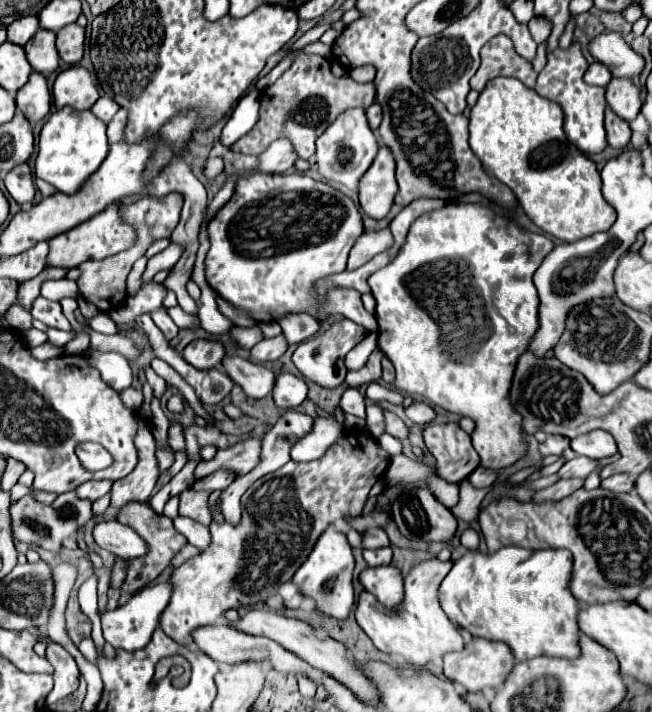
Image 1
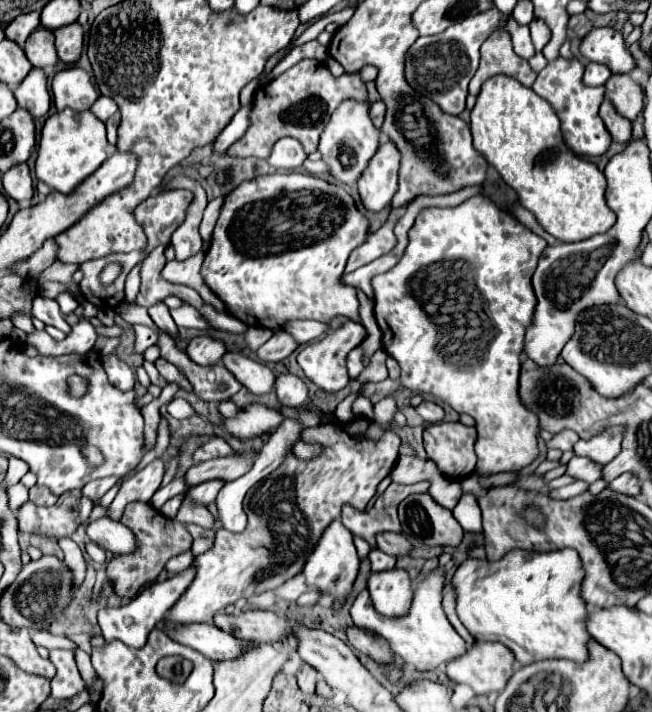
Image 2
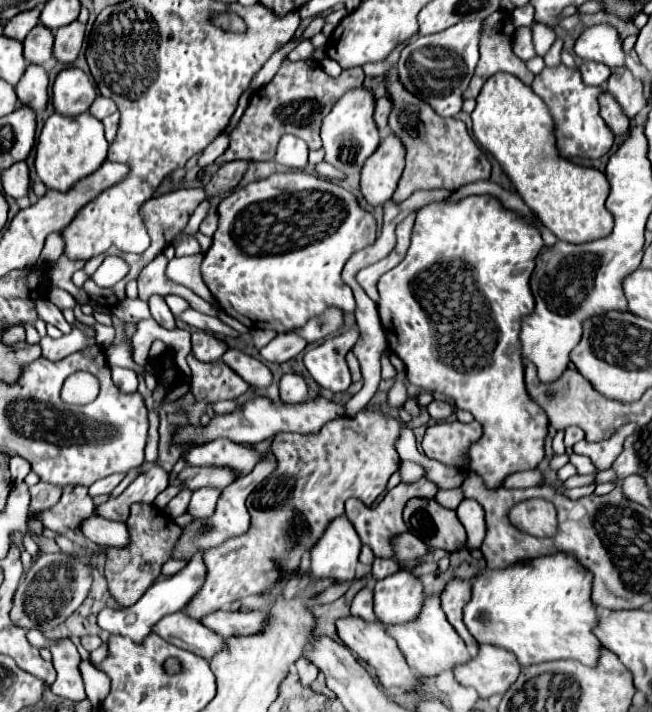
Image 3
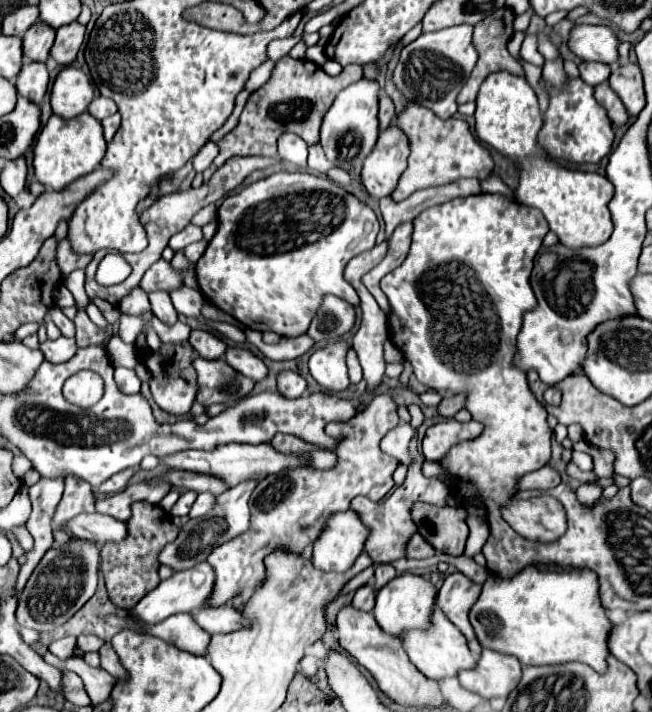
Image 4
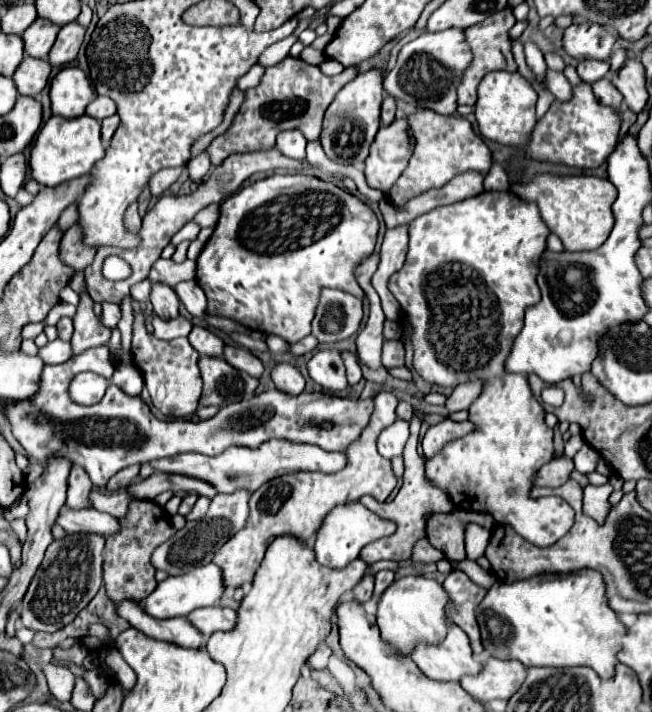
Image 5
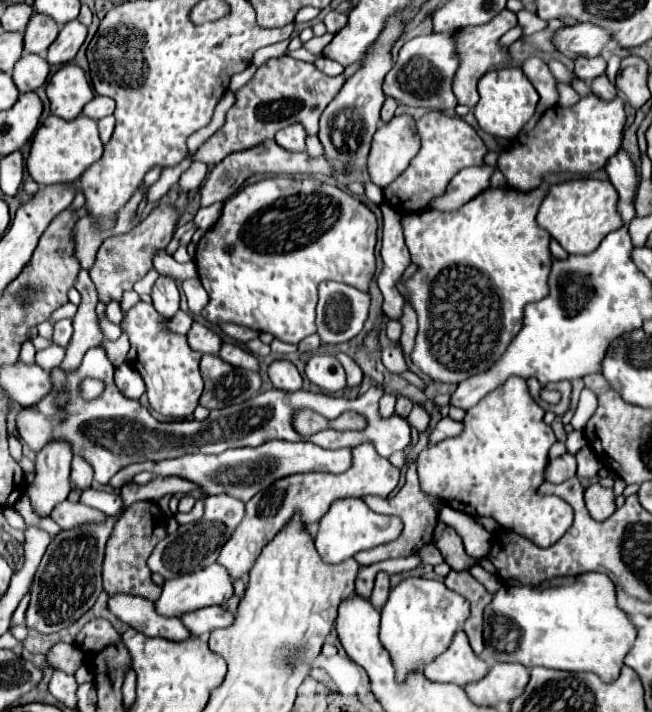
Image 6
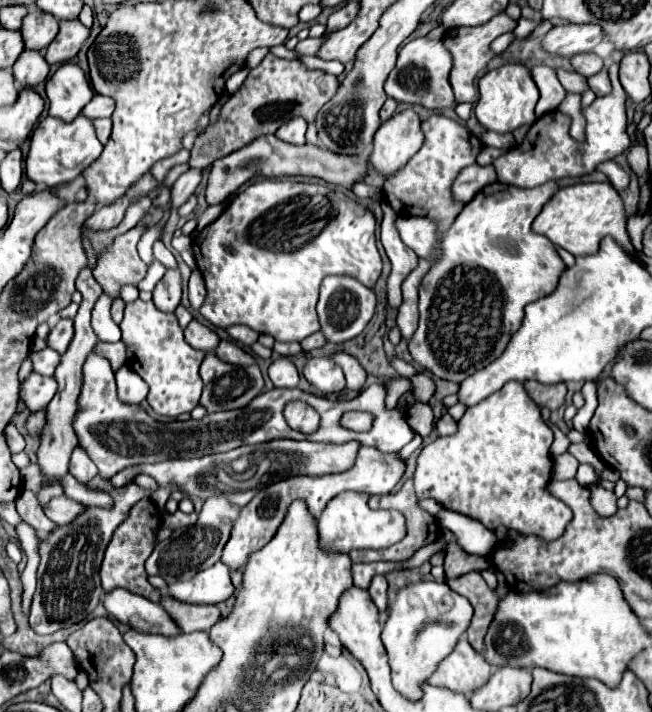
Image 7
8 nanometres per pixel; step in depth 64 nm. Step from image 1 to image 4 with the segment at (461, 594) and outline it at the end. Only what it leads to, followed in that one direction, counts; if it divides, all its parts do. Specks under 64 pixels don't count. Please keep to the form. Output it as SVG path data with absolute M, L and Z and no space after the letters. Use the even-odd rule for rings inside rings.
M536 564L526 566L512 578L502 578L490 574L482 584L482 592L476 604L470 608L470 624L476 632L482 648L516 656L524 666L544 666L544 664L564 664L582 662L604 672L608 646L606 638L610 632L610 622L598 600L598 580L596 572L588 568L562 568L560 564Z

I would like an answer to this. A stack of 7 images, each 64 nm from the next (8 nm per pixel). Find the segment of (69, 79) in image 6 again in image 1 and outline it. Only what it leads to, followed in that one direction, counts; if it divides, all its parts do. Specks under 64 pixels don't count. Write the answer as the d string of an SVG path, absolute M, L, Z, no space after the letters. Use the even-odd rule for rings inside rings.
M72 66L58 74L54 88L54 106L72 106L76 110L88 110L98 100L98 90L92 74L82 66Z

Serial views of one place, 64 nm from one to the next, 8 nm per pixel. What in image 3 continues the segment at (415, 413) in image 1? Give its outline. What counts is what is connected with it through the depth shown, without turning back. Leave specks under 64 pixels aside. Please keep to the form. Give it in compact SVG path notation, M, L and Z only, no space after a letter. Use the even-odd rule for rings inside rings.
M434 400L426 406L426 412L430 414L430 418L434 420L446 420L450 414L452 414L452 406L448 402L442 402L442 400Z

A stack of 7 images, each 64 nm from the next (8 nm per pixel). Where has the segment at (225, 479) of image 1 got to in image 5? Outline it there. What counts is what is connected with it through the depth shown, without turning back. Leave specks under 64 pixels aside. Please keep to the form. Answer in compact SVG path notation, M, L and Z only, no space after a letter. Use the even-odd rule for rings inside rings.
M200 496L200 498L198 498L198 502L194 504L192 512L186 516L186 520L200 520L200 518L208 512L208 506L210 506L210 498Z

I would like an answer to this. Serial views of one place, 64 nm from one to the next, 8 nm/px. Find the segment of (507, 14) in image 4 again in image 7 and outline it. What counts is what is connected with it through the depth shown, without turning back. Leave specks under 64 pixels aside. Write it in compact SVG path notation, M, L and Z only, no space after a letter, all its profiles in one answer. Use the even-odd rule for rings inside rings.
M501 12L498 16L494 16L490 22L482 24L482 26L472 26L472 28L452 28L452 32L444 34L444 44L448 46L448 50L454 56L454 68L450 72L450 84L456 96L456 102L468 102L468 104L476 104L478 102L478 90L474 86L476 76L488 66L488 62L496 56L490 50L490 44L494 38L498 38L504 32L512 32L516 28L516 20L512 20L508 14Z

